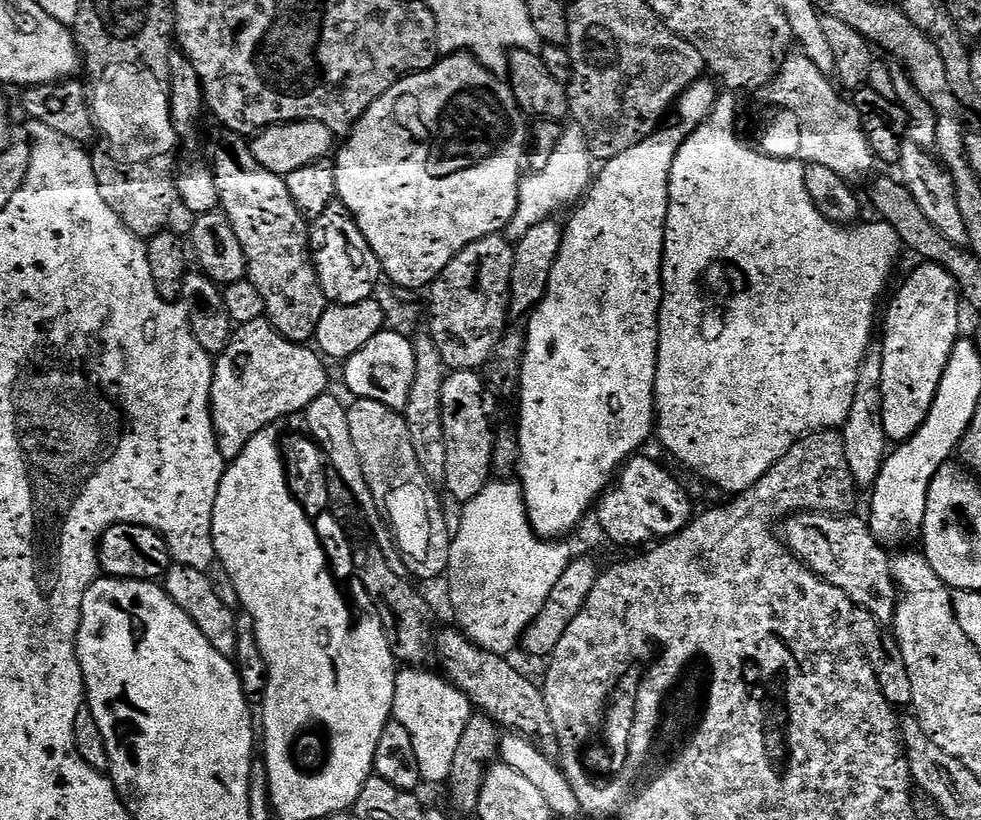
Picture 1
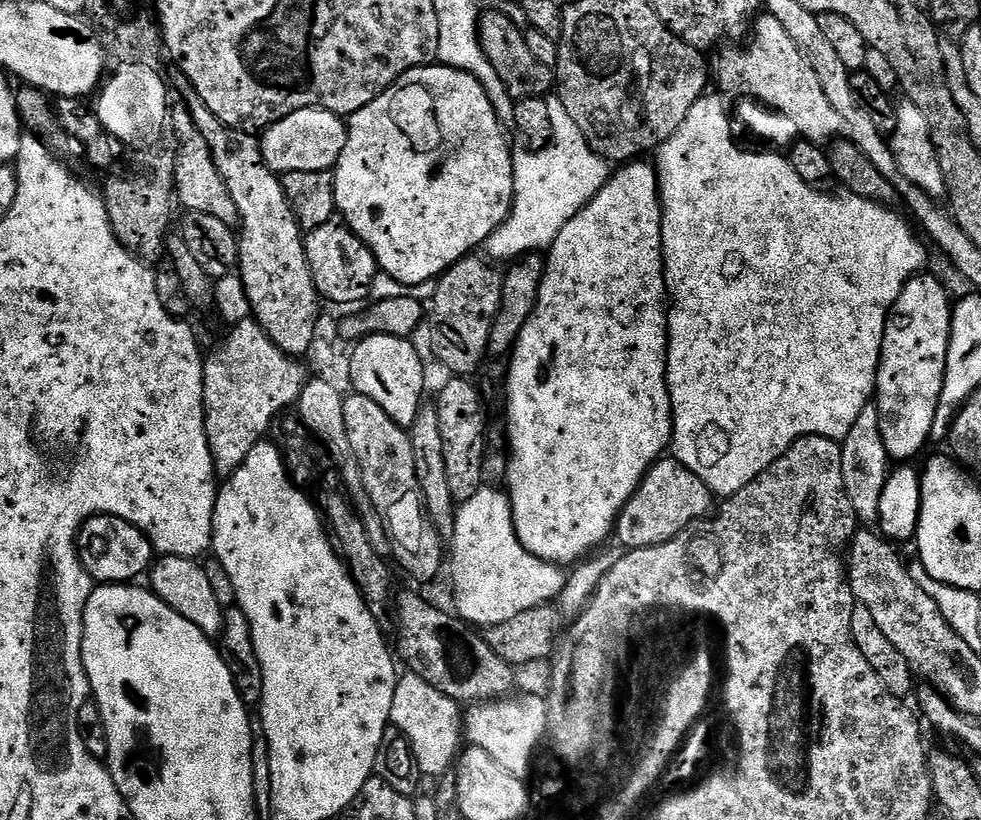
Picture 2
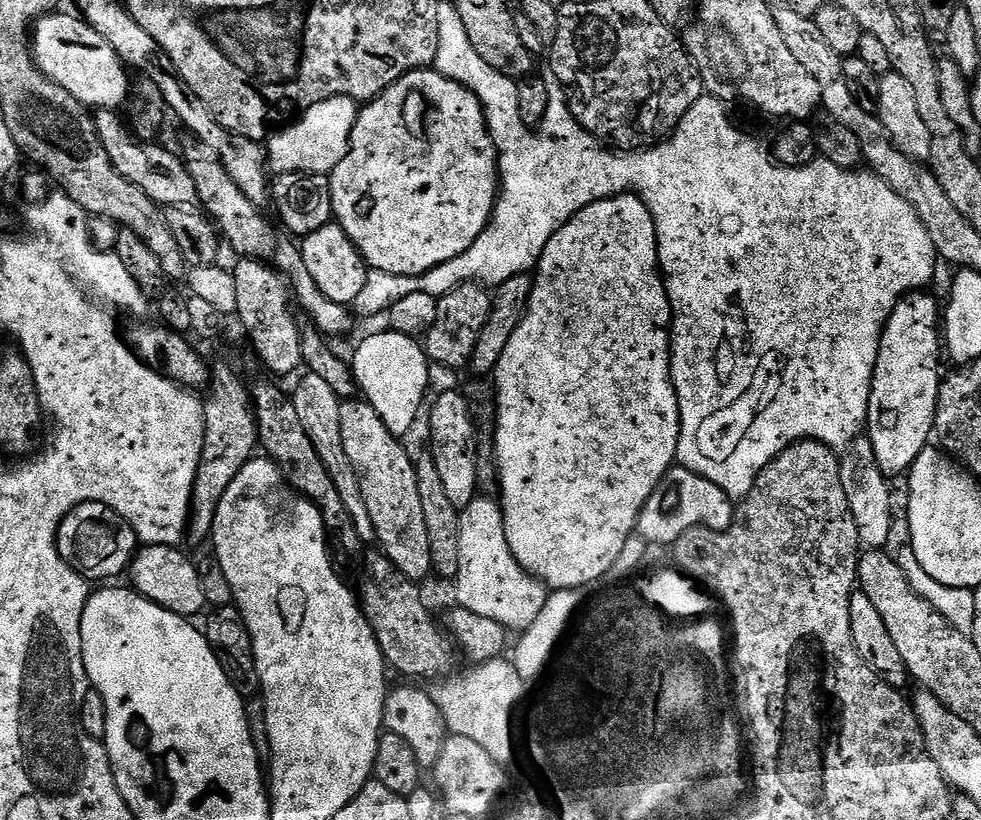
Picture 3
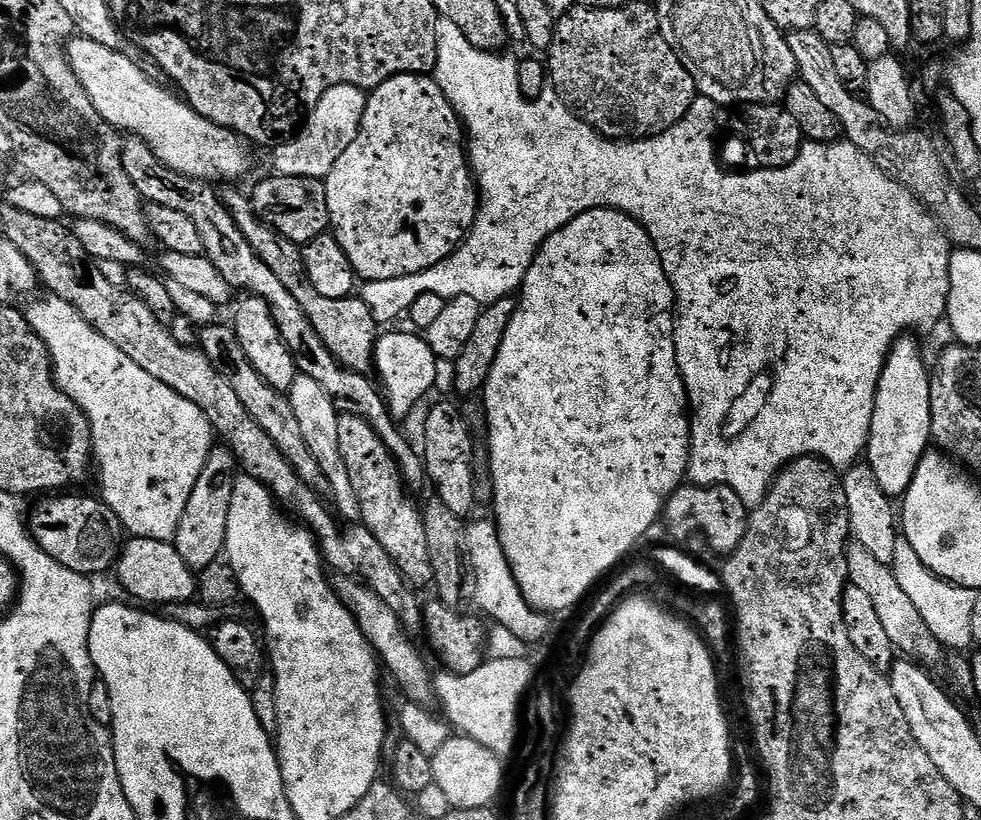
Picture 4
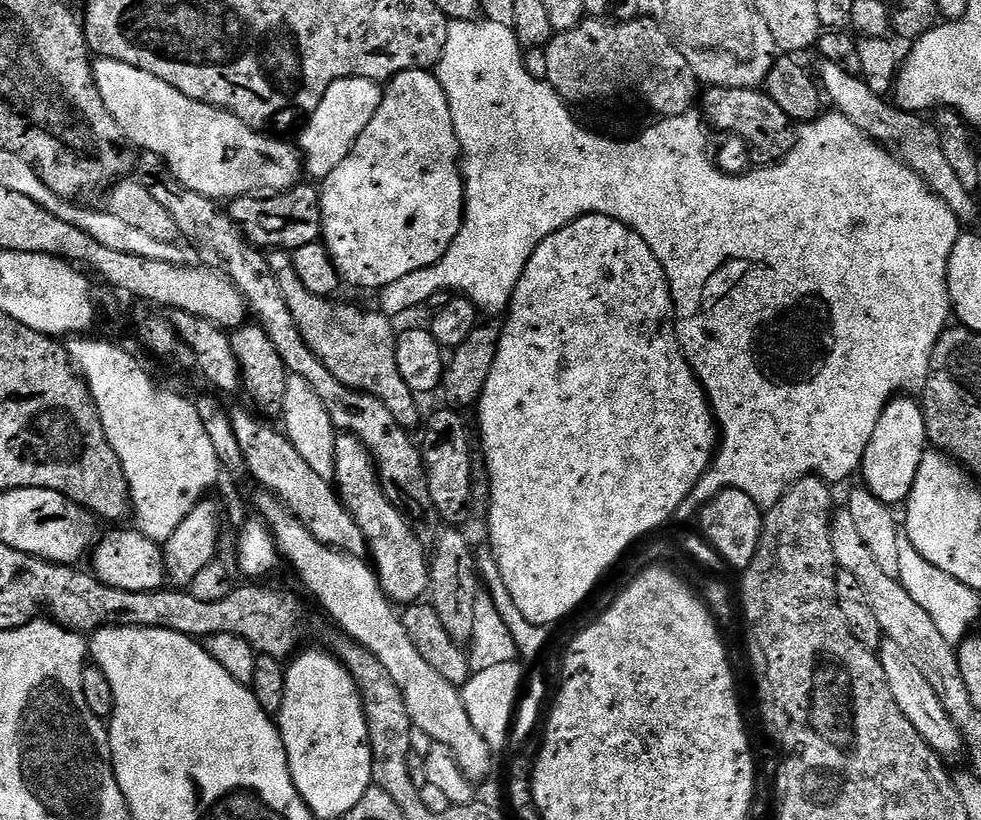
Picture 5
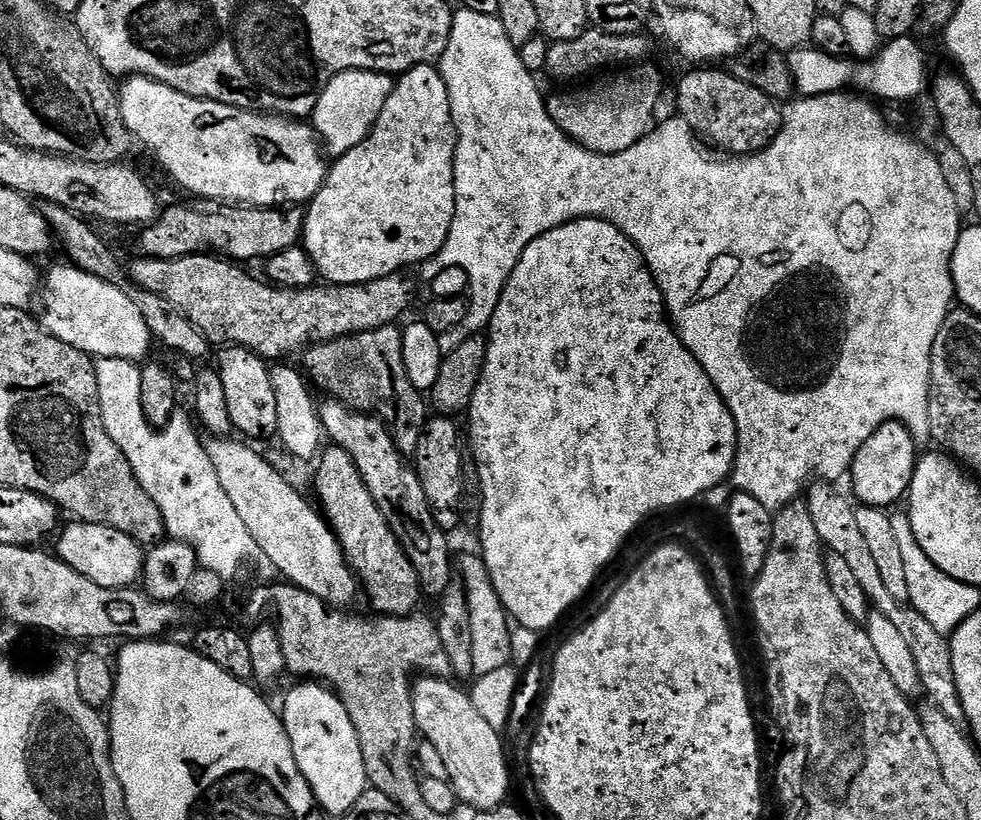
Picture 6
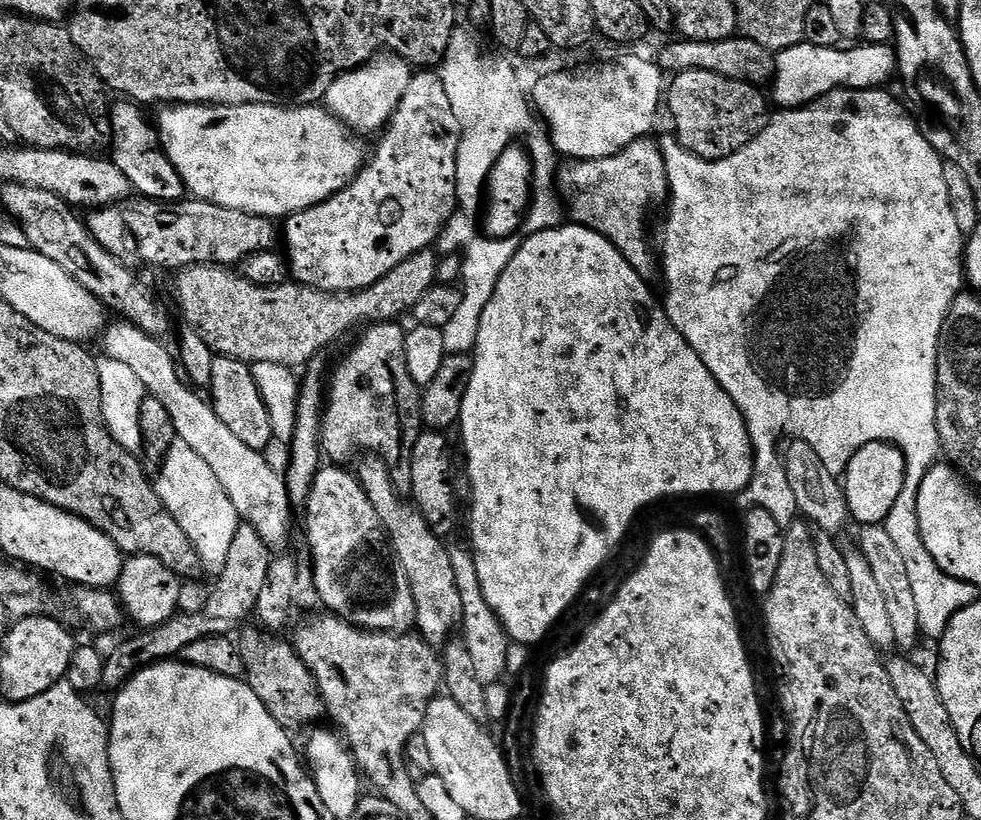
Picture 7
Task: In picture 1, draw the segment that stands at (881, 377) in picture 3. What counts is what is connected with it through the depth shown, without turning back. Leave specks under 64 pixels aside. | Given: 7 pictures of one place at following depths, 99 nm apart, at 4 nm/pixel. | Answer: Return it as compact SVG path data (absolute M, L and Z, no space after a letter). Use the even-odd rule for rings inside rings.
M937 264L917 265L901 282L896 297L888 304L888 313L882 316L882 426L892 442L909 440L926 422L946 362L961 335L962 297L954 277Z

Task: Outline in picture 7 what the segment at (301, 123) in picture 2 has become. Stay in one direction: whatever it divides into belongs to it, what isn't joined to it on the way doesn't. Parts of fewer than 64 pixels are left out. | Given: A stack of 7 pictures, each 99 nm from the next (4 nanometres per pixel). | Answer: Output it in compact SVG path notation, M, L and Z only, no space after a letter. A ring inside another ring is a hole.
M377 54L367 60L353 72L344 72L330 86L323 98L332 115L337 116L353 133L379 133L398 110L398 102L402 102L402 94L410 87L414 75L413 65L400 56Z

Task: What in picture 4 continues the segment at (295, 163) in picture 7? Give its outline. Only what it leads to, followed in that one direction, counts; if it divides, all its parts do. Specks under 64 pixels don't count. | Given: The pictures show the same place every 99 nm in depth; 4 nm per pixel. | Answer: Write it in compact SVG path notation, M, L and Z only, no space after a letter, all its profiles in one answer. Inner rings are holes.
M83 38L69 39L66 51L68 64L86 90L90 102L94 102L94 110L98 110L100 117L121 133L137 136L139 140L146 142L146 146L150 146L152 153L170 170L205 182L240 182L236 180L242 179L251 170L252 156L248 153L249 145L241 137L228 128L202 118L202 114L195 112L179 95L171 96L165 85L154 83L144 73L143 67L139 63L136 65L130 57L124 56L123 51L115 52L106 46L98 46L98 42Z

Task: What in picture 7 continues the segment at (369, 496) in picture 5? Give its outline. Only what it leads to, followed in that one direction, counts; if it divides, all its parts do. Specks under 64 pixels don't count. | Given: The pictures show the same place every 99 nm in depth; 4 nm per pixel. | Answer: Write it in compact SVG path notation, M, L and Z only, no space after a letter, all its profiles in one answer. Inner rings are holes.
M344 466L321 467L313 482L306 510L309 512L308 548L312 551L312 584L324 603L321 605L332 615L340 616L346 623L366 632L411 633L416 626L416 615L410 582L406 582L406 574L392 552L384 524L374 506L370 506L366 490L355 475Z

